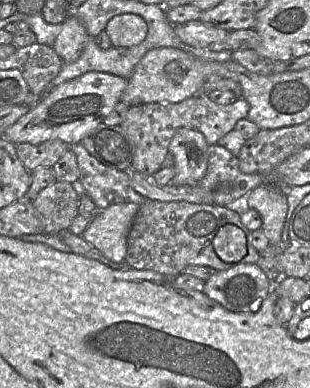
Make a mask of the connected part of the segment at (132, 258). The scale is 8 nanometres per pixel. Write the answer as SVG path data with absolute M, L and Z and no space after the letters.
M148 199L140 206L133 220L127 238L125 264L133 269L154 271L167 277L182 274L190 265L210 267L220 272L238 264L256 264L259 252L253 246L251 231L248 251L239 263L226 263L217 256L213 239L226 224L247 228L242 224L240 215L227 207Z

